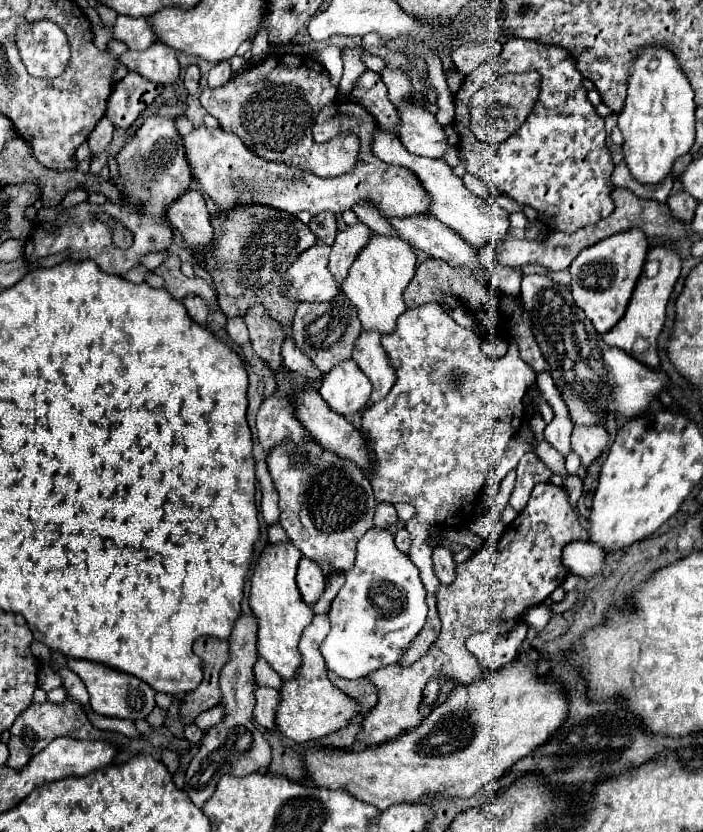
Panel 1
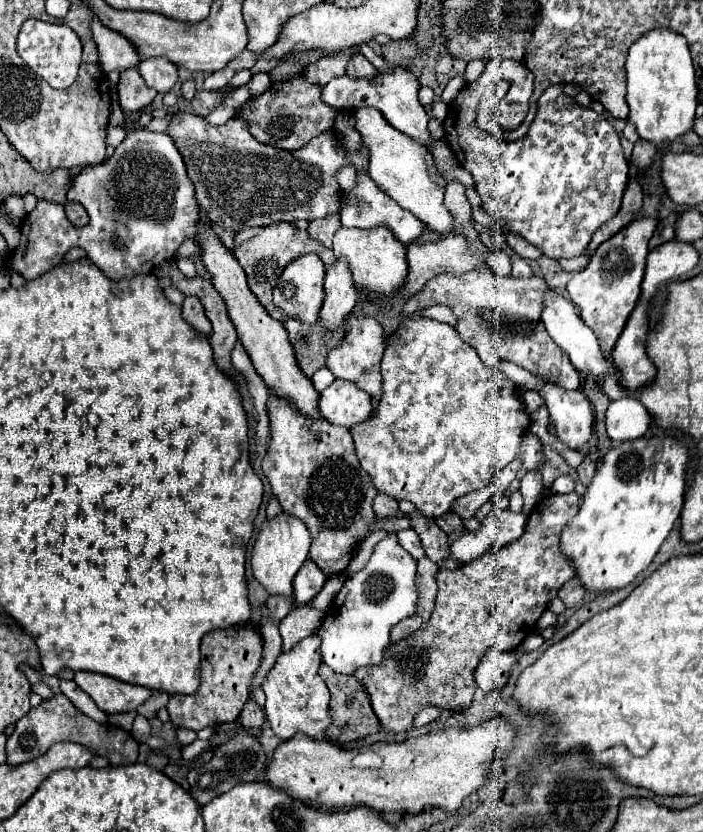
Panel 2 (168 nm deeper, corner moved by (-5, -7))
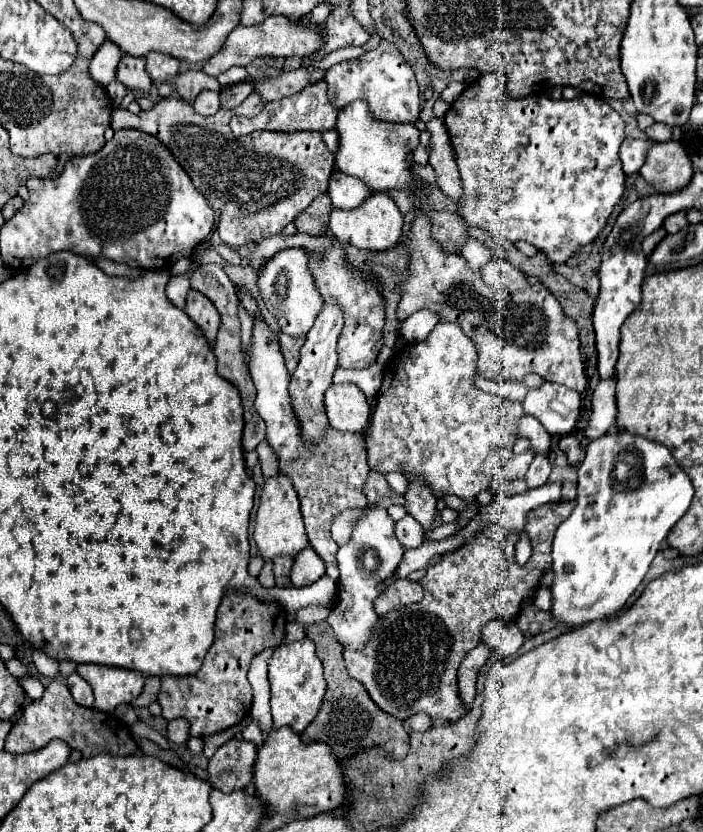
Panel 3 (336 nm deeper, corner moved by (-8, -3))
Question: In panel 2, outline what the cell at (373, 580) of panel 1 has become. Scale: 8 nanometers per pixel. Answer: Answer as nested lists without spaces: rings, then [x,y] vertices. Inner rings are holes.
[[[388,535],[376,543],[368,563],[358,573],[350,575],[342,591],[332,601],[328,613],[316,631],[322,639],[322,659],[336,673],[352,675],[354,669],[378,665],[384,647],[390,645],[390,629],[394,623],[416,613],[416,561],[406,553],[396,535]]]

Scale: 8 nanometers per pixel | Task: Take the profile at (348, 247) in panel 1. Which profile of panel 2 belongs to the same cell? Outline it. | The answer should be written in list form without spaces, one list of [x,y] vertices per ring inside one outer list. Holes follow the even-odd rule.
[[[336,261],[334,267],[326,271],[324,303],[318,313],[326,337],[330,337],[330,333],[334,333],[344,323],[344,317],[354,309],[356,299],[358,295],[350,277],[350,269],[346,269],[346,263]]]

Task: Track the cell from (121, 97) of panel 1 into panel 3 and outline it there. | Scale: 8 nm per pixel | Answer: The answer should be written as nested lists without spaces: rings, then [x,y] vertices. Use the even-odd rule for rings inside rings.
[[[125,55],[121,59],[121,65],[117,67],[117,79],[129,87],[131,91],[149,91],[151,89],[151,79],[147,77],[147,71],[145,71],[145,59],[141,57],[131,57],[131,55]]]

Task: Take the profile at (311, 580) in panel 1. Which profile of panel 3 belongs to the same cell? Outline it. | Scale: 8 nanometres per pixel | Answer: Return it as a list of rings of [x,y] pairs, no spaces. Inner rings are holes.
[[[311,547],[303,549],[295,557],[293,569],[291,569],[291,583],[293,583],[293,587],[313,585],[323,575],[325,575],[325,563],[321,561],[321,557],[317,557],[317,553]]]

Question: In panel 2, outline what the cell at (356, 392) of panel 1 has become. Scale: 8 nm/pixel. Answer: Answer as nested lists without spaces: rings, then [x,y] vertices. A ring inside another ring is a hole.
[[[336,379],[330,387],[326,387],[318,397],[320,415],[332,423],[342,427],[352,427],[362,423],[372,413],[372,397],[358,389],[350,381]]]

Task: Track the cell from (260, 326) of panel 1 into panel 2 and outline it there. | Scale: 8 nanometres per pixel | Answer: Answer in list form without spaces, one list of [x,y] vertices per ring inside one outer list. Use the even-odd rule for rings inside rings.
[[[200,223],[198,235],[194,239],[200,243],[200,247],[202,247],[200,257],[212,275],[212,283],[214,283],[216,291],[222,295],[222,299],[228,307],[228,315],[238,331],[238,341],[248,351],[256,371],[262,375],[268,389],[272,389],[280,397],[290,399],[292,405],[296,405],[300,413],[304,413],[308,417],[320,417],[320,413],[318,413],[318,395],[320,393],[312,389],[312,381],[298,369],[298,363],[294,361],[294,353],[290,349],[290,341],[286,341],[286,331],[282,329],[282,323],[272,319],[268,315],[268,311],[258,303],[254,293],[248,289],[244,269],[240,267],[236,257],[220,243],[220,239],[214,235],[210,225]]]

